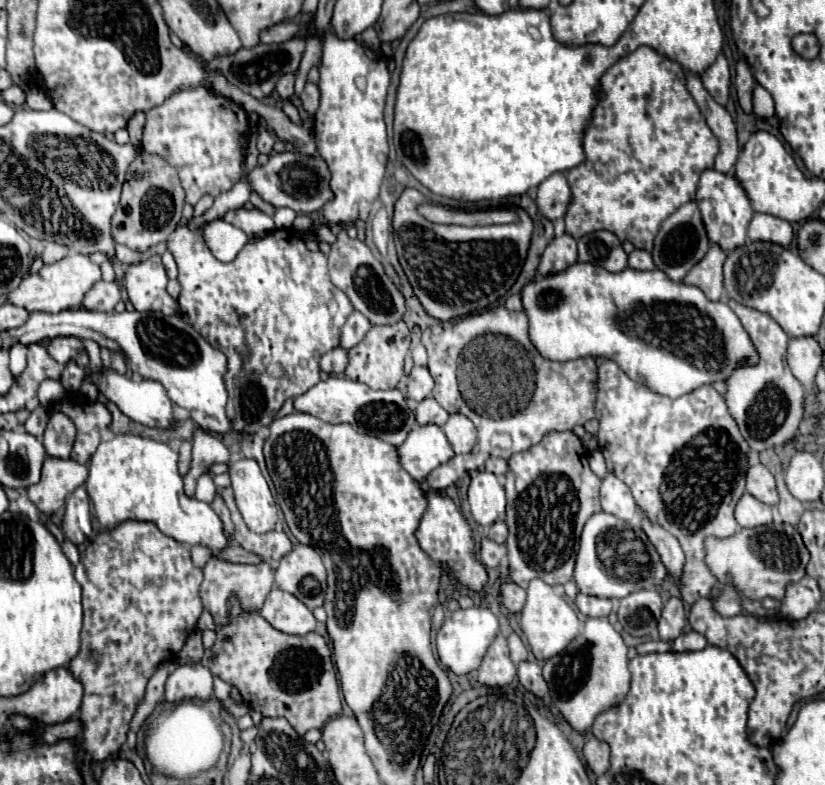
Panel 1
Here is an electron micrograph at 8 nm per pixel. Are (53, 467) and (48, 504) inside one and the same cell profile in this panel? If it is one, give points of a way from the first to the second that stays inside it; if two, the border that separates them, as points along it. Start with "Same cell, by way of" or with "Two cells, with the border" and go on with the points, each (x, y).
Same cell, by way of (46, 486)

